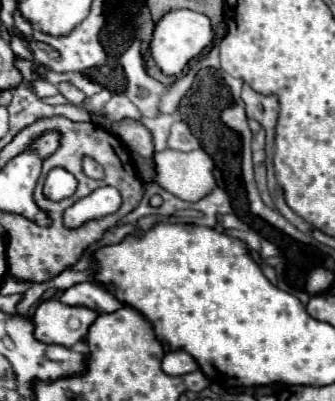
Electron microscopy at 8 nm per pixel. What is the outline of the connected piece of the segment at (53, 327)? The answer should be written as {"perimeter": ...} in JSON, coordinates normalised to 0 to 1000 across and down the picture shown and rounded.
{"perimeter":[[[158,741],[116,756],[104,771],[104,840],[128,855],[212,865],[260,835],[284,791],[290,776],[266,766],[212,766]]]}

